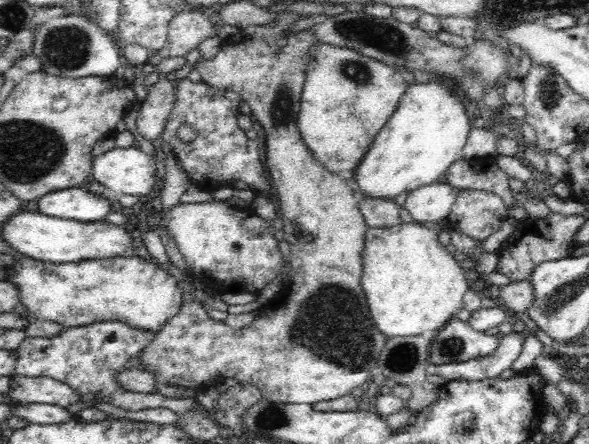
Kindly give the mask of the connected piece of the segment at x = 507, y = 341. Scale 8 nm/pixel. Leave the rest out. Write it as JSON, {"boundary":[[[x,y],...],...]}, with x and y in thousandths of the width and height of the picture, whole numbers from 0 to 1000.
{"boundary":[[[902,741],[891,748],[868,748],[852,755],[847,777],[834,800],[803,806],[791,815],[766,815],[764,820],[723,822],[725,842],[752,847],[757,856],[822,856],[823,851],[846,849],[851,838],[868,829],[869,815],[886,797],[890,770],[902,750]]]}

